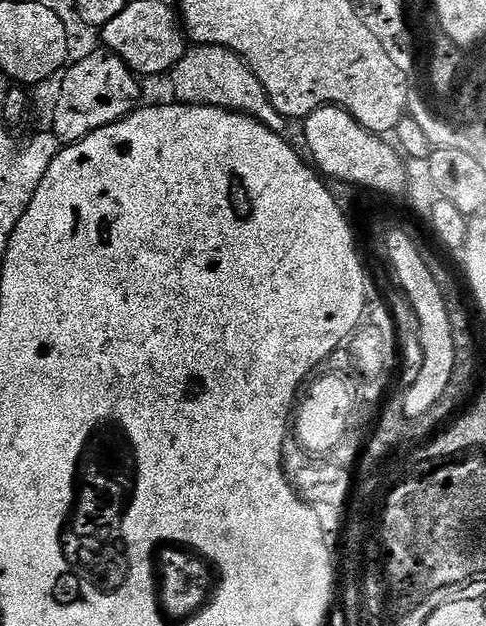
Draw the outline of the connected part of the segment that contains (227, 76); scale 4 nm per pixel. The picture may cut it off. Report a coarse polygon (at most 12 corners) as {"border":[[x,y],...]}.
{"border":[[190,47],[173,68],[183,104],[277,126],[282,116],[230,48]]}

